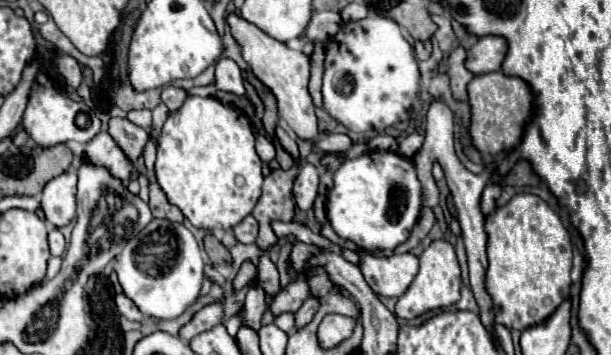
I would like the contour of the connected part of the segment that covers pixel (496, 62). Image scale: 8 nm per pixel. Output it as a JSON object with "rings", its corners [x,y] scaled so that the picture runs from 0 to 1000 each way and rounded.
{"rings":[[[792,101],[766,141],[763,192],[776,208],[812,203],[822,192],[828,146],[831,118],[822,101]]]}

